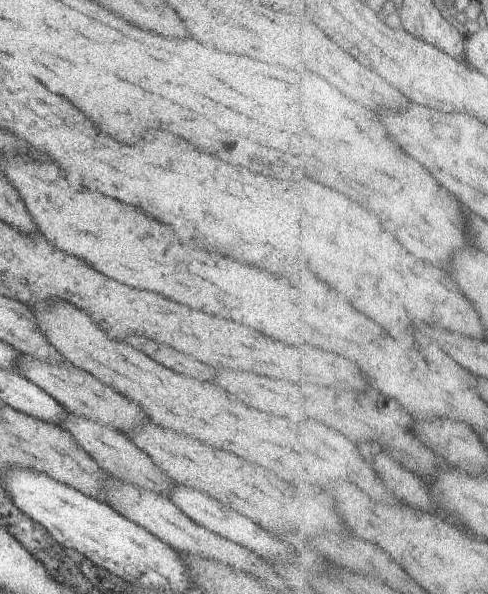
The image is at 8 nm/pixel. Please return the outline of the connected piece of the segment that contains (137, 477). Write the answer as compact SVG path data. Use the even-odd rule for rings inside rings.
M70 412L68 418L64 422L60 422L59 426L70 433L72 438L96 460L97 464L100 464L104 470L108 470L117 480L124 479L127 483L139 485L140 488L157 492L162 496L166 496L170 492L170 480L166 480L166 476L154 468L154 462L152 462L149 452L139 448L128 435L114 431L103 424L90 422L90 419L82 418L81 415L76 416Z

